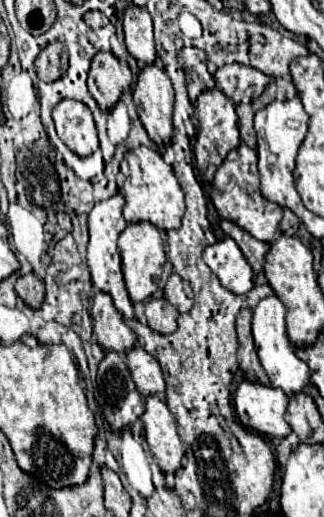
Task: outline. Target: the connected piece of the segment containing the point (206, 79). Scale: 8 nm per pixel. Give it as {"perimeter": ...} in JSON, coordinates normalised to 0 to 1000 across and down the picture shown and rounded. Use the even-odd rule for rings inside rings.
{"perimeter":[[[565,91],[549,103],[568,133],[580,186],[602,197],[617,182],[664,168],[664,155],[639,133],[639,112],[627,97]]]}

